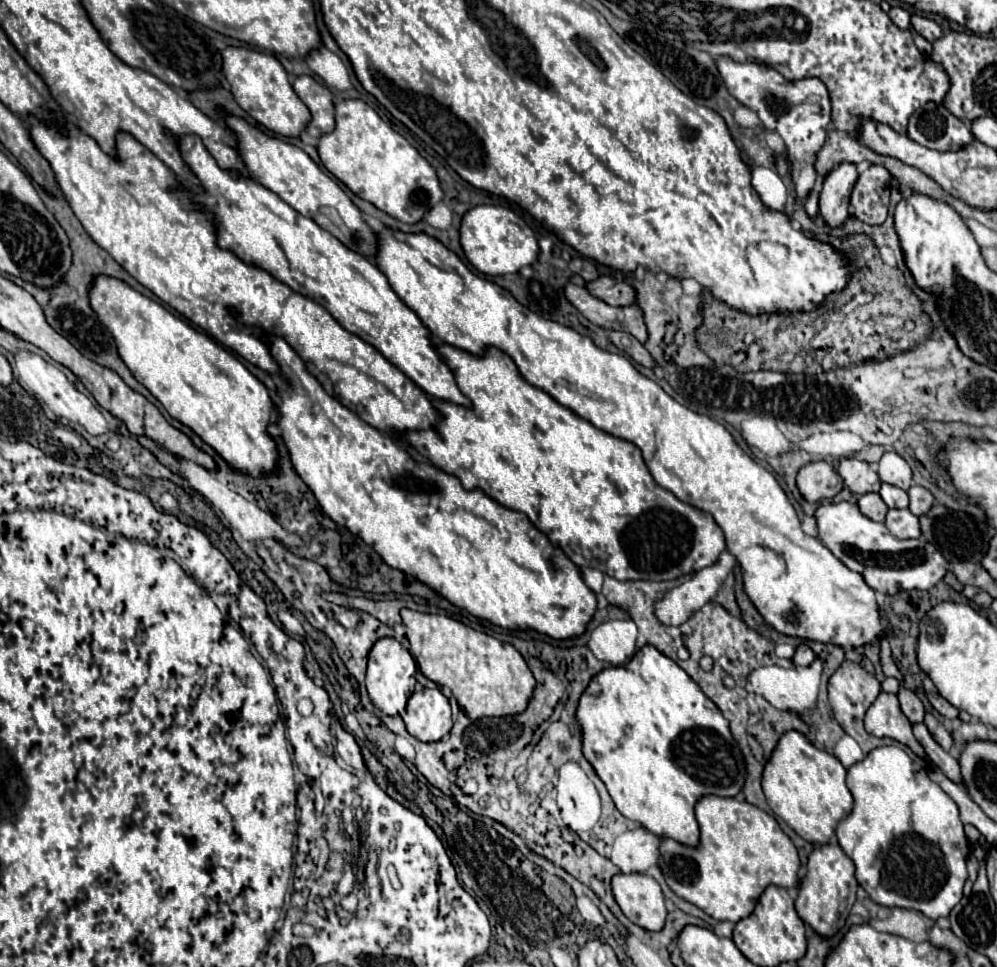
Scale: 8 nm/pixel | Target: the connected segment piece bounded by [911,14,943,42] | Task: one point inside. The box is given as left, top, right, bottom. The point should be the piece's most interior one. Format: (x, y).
(927, 28)

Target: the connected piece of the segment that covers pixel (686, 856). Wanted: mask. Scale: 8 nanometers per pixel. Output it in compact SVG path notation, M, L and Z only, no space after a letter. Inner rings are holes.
M719 796L701 798L695 806L695 814L701 828L699 848L687 848L669 838L661 840L661 870L669 888L677 896L699 906L715 920L739 922L753 912L755 904L759 902L767 886L775 884L781 888L799 888L801 860L797 848L791 842L791 838L779 828L773 816L769 816L767 812L749 802L739 802L737 798L719 798Z

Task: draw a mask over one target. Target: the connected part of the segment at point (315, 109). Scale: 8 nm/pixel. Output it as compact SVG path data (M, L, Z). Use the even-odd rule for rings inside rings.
M297 76L293 82L293 88L313 116L313 120L307 126L307 132L319 138L335 130L335 106L333 106L333 94L329 92L329 88L319 84L311 76Z

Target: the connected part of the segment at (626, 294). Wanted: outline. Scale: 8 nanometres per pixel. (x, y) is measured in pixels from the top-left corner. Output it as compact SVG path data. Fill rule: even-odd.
M601 276L589 282L587 290L611 306L631 306L635 302L635 288L625 282L615 282L611 276Z

